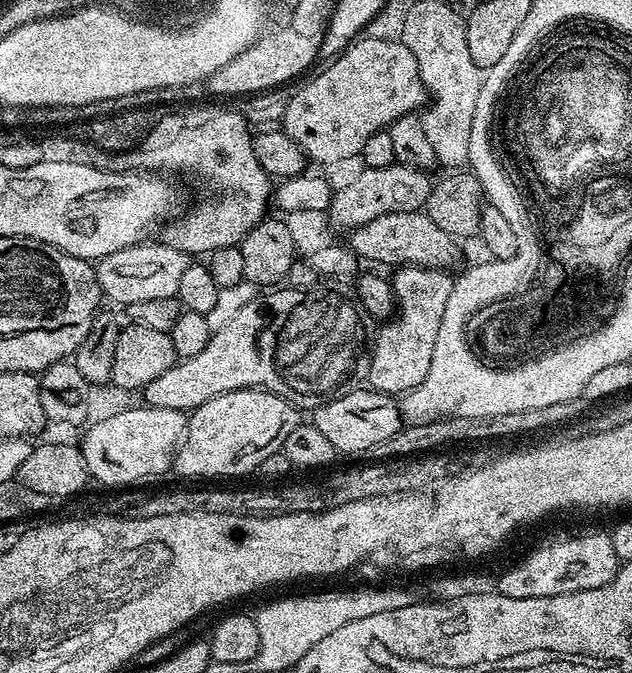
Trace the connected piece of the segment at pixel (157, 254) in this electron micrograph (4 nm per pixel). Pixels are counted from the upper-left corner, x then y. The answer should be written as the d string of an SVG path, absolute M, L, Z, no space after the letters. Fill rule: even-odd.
M141 242L129 248L104 256L95 265L96 280L105 301L127 306L134 302L151 302L154 298L170 298L176 295L178 282L190 262L189 253L163 242Z

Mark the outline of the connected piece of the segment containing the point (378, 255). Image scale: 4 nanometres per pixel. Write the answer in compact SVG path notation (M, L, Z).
M423 210L384 214L382 218L374 218L374 222L366 222L366 226L353 228L350 239L350 248L364 262L373 260L376 264L452 270L460 260L457 237L442 230L442 226L434 226L434 222Z

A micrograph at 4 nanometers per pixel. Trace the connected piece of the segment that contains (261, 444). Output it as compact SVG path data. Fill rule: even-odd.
M239 388L210 398L202 406L191 409L187 417L184 439L176 449L174 472L180 476L244 476L247 472L255 473L266 458L283 449L286 438L290 438L290 430L294 430L301 420L301 413L292 405L260 388Z

